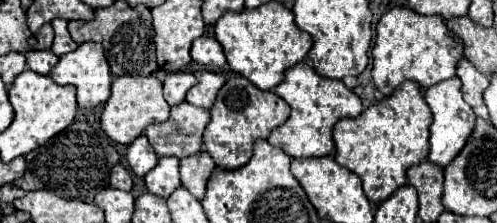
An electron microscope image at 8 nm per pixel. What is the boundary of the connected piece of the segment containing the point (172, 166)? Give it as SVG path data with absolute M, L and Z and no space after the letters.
M160 158L158 166L146 174L146 188L148 192L168 198L176 188L180 188L180 162L174 158Z

